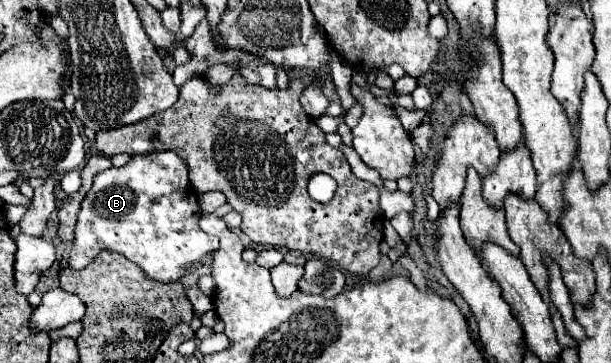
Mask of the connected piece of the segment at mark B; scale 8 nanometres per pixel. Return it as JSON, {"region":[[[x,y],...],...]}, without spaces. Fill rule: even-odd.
{"region":[[[169,151],[161,153],[147,153],[141,157],[133,157],[123,167],[111,167],[107,171],[101,171],[93,179],[91,191],[85,195],[81,203],[81,211],[77,215],[77,241],[73,241],[71,253],[69,253],[69,265],[73,269],[81,269],[83,265],[91,263],[99,251],[115,251],[125,255],[129,261],[133,261],[137,267],[145,271],[145,275],[159,283],[175,283],[181,281],[185,271],[193,267],[201,257],[215,251],[219,247],[219,239],[215,235],[207,235],[199,227],[201,209],[197,203],[197,193],[189,185],[187,179],[187,163]]]}

